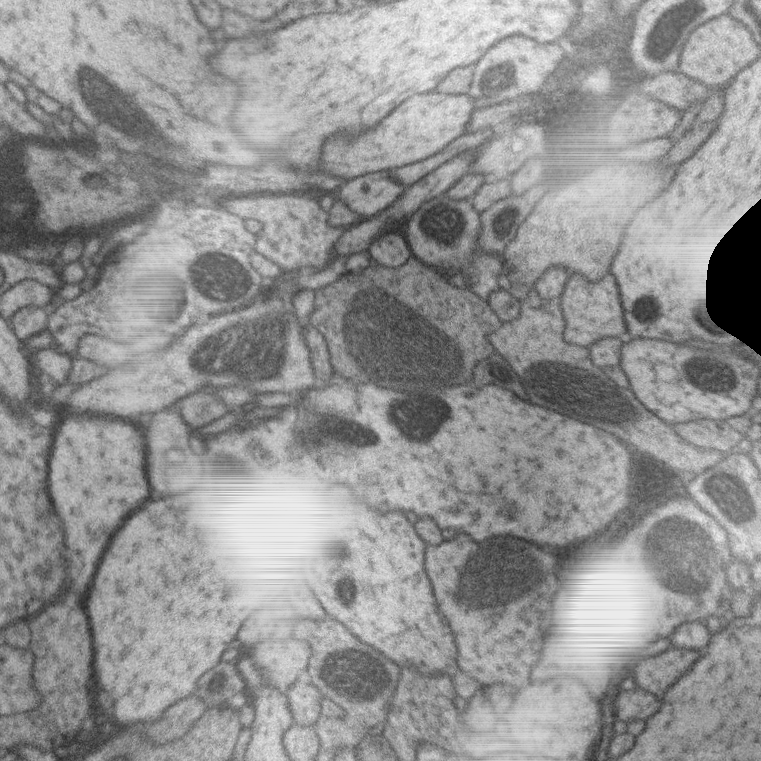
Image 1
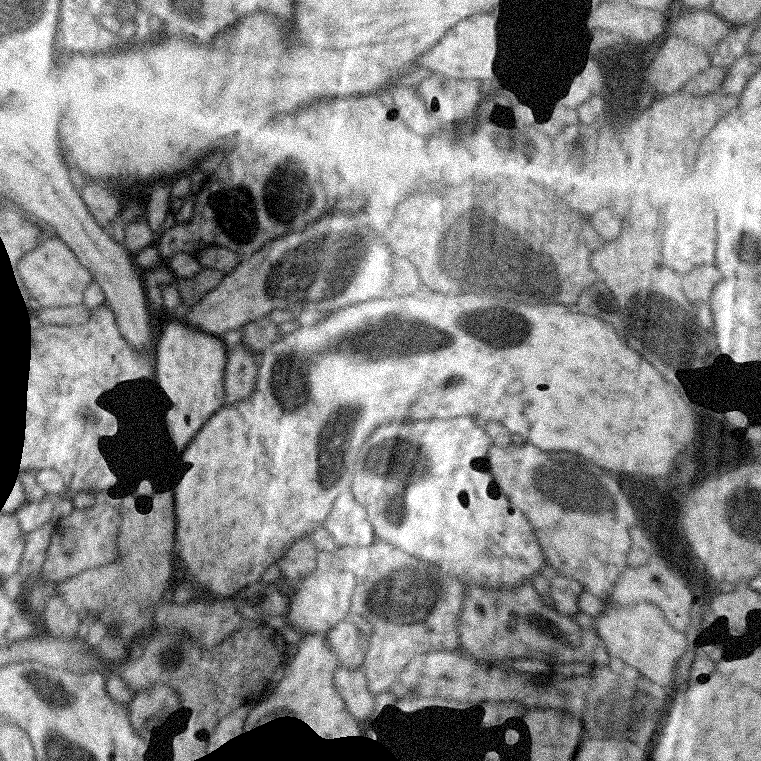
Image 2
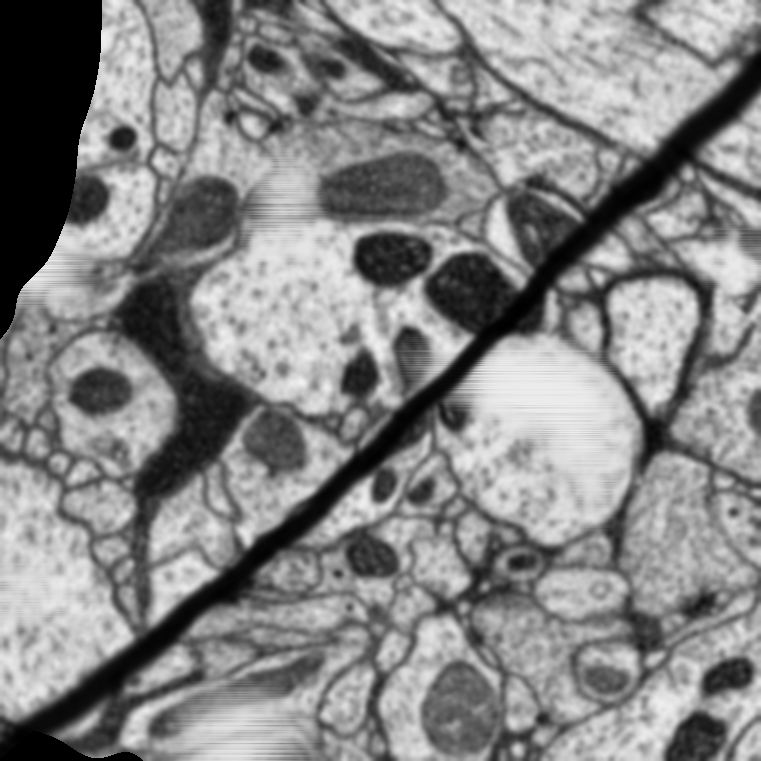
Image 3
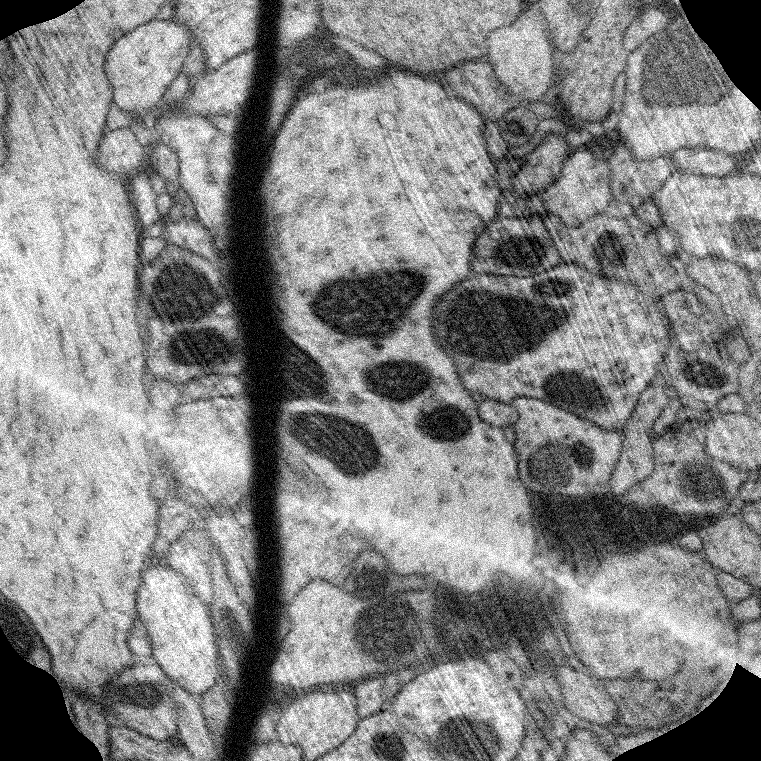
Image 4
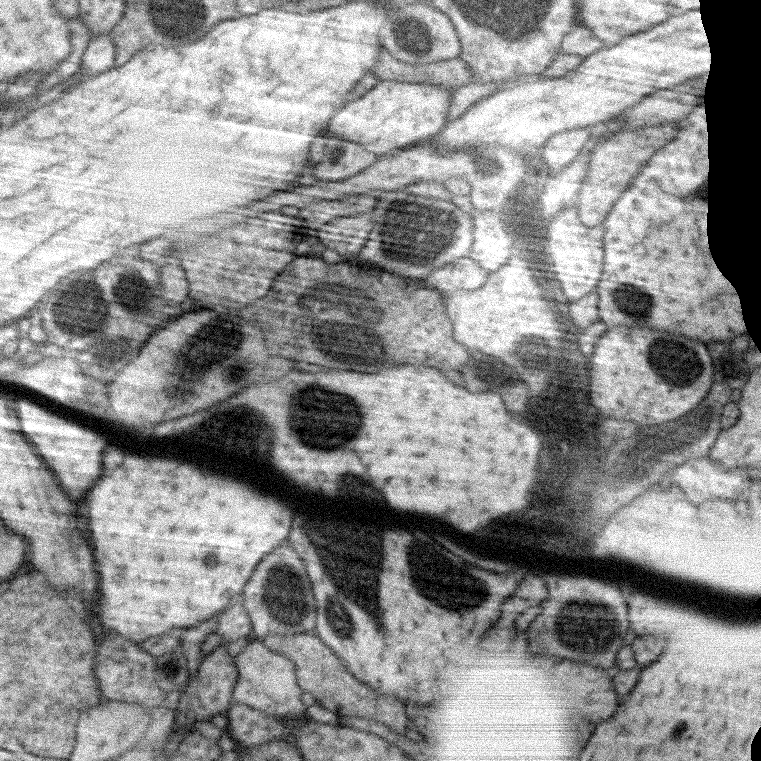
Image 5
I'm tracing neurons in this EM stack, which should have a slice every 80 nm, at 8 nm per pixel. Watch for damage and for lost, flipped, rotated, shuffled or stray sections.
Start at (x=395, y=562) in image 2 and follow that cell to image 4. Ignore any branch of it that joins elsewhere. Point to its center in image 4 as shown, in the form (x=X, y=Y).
(x=627, y=250)

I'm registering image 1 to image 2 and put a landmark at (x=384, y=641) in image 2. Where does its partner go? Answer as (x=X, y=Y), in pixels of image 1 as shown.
(x=332, y=716)

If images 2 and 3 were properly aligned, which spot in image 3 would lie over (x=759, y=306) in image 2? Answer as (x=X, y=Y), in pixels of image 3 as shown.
(x=117, y=181)

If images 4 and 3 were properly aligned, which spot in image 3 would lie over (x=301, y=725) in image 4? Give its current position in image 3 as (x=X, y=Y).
(x=175, y=91)

